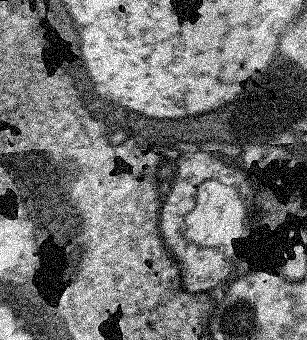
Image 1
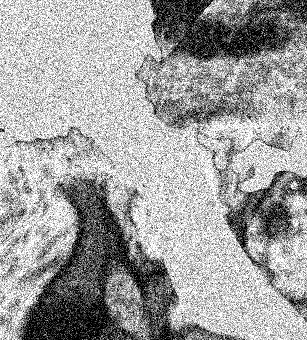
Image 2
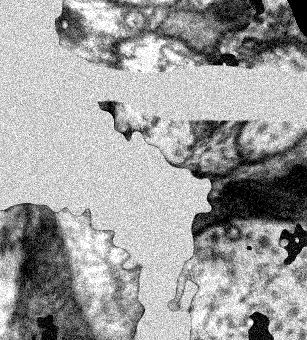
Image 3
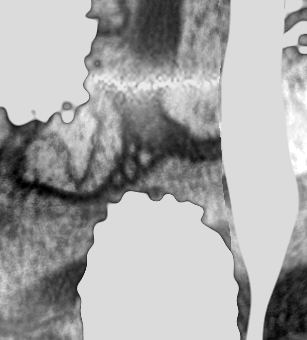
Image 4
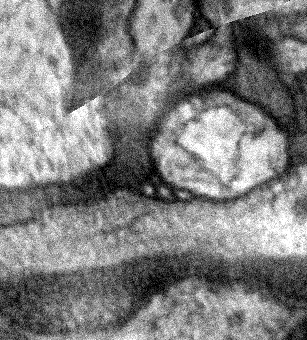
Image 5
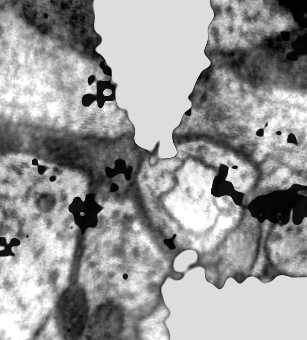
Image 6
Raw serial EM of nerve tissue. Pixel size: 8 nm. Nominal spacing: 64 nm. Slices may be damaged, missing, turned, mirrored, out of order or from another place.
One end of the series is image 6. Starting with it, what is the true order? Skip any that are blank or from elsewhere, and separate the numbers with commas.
6, 5, 3, 4, 2, 1

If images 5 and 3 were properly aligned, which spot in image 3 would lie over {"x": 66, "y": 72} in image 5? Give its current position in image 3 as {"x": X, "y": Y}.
{"x": 252, "y": 229}

